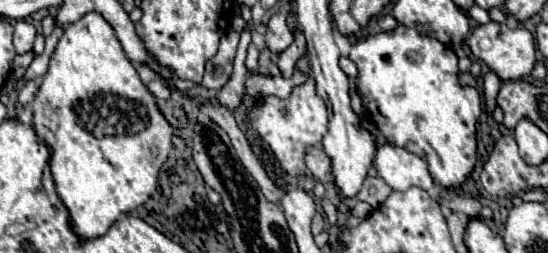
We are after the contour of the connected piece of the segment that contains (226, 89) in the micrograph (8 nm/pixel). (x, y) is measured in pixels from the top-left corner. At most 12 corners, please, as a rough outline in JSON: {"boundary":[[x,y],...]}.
{"boundary":[[253,22],[241,32],[231,80],[217,92],[229,112],[241,106],[247,80],[245,56]]}

